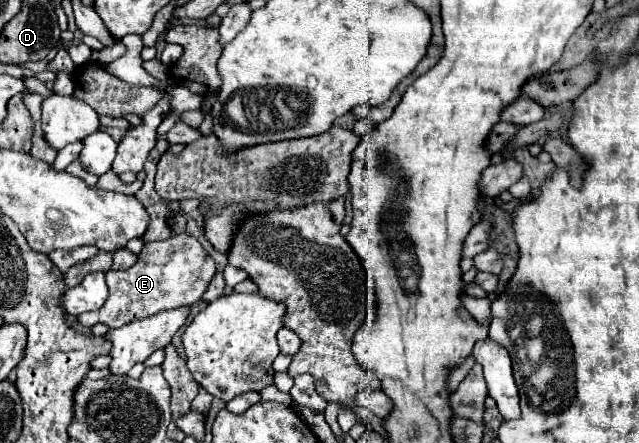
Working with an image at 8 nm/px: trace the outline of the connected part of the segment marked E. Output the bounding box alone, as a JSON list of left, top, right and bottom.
[76,235,216,329]

